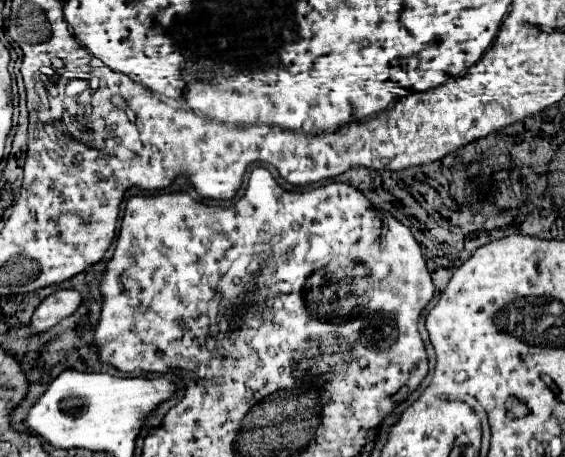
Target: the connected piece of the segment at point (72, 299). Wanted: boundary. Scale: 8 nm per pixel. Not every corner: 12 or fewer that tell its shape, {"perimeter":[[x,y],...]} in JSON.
{"perimeter":[[60,289],[46,297],[28,329],[42,333],[80,305],[80,293]]}

